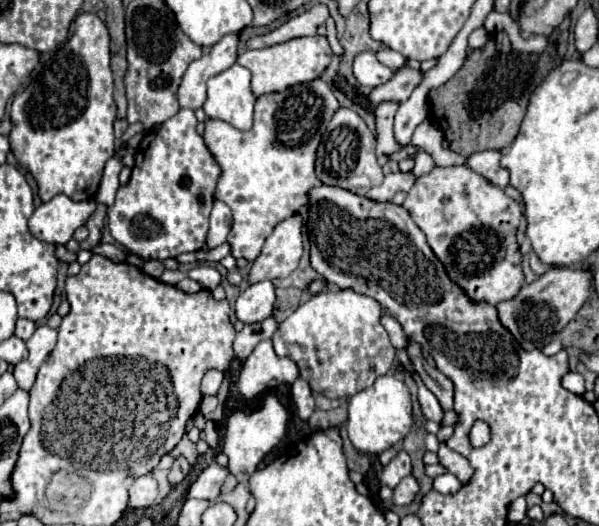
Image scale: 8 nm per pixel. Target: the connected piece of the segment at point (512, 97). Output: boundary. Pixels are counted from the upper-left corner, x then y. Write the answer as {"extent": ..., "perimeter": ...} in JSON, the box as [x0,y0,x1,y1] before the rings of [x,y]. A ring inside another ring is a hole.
{"extent":[430,17,570,157],"perimeter":[[[566,17],[556,31],[550,37],[550,47],[542,53],[542,55],[534,55],[534,53],[518,53],[512,49],[506,33],[496,33],[482,49],[474,49],[464,65],[454,73],[458,77],[452,77],[448,83],[444,83],[442,87],[438,87],[436,91],[430,91],[430,105],[432,105],[432,121],[442,127],[446,141],[450,145],[452,151],[468,157],[476,151],[486,151],[486,149],[496,149],[502,151],[506,147],[512,145],[512,139],[518,135],[520,129],[520,121],[524,119],[524,111],[528,105],[528,97],[530,93],[536,89],[536,85],[560,63],[560,59],[564,57],[566,51],[566,39],[568,39],[568,27],[570,27],[570,19]]]}

